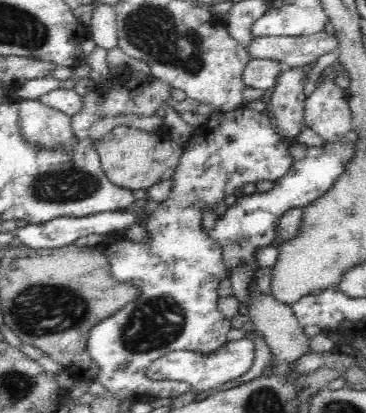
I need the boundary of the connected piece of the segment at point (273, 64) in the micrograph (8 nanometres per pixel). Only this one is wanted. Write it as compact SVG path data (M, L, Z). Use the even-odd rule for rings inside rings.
M271 57L249 59L244 68L242 81L247 88L270 91L283 70L283 64Z

